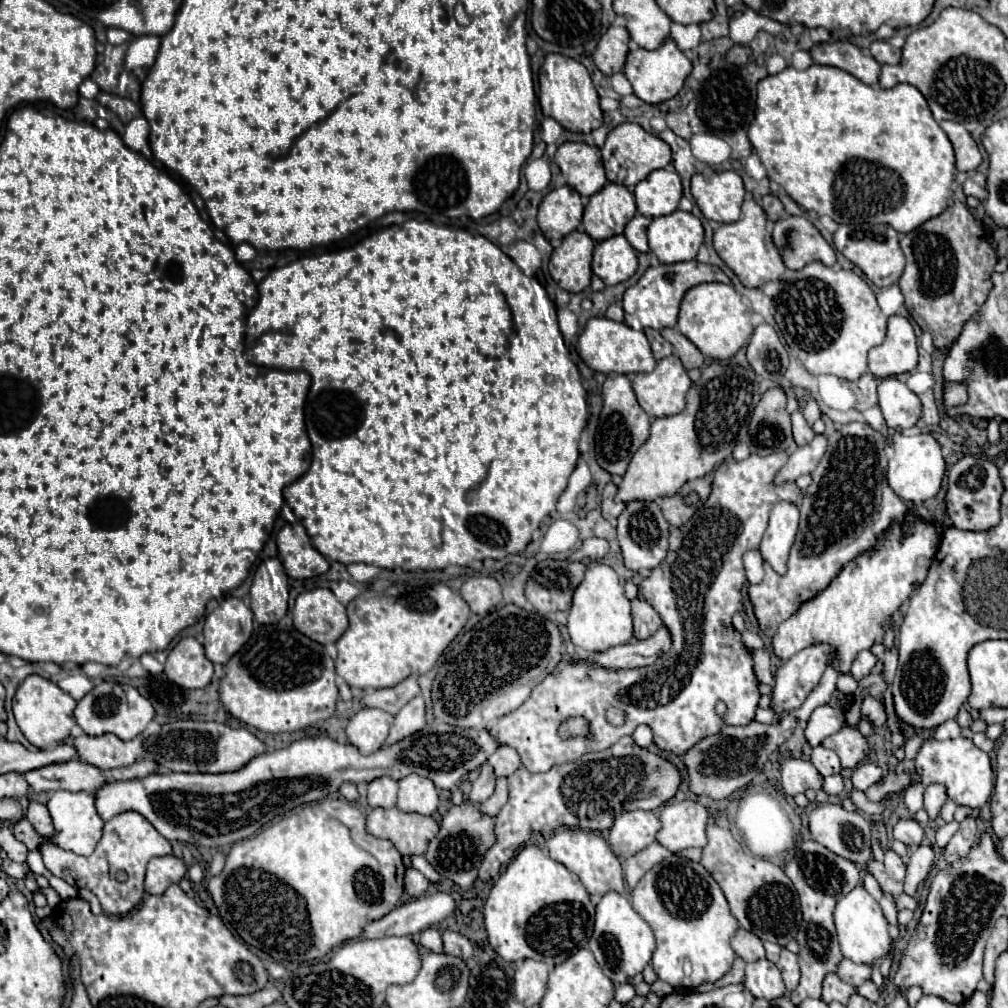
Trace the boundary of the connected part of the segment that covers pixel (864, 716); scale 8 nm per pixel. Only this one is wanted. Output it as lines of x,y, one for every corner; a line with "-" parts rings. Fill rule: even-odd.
865,696
861,700
861,720
869,720
875,728
881,728
887,722
883,700
877,696

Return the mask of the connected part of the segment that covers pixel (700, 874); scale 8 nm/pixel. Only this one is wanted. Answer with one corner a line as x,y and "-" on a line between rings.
673,854
663,862
655,864
631,892
631,904
655,934
657,950
653,952
651,964
659,980
671,984
673,988
695,988
705,982
717,982
731,968
735,952
731,950
729,940
739,926
735,922
735,916
729,912
723,890
719,890
719,884
711,878
711,874
707,874
707,870
699,862

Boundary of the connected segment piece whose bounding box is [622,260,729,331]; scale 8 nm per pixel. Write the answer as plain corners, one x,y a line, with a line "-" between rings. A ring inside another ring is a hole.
697,260
691,262
675,262
675,264
659,264
655,268
647,268
639,282
625,290
622,306
625,314
625,323
631,328
643,331
646,328
663,330
667,326
677,324
679,306
687,290
703,282
723,282
729,284
729,278
723,274
721,268
711,264
701,264

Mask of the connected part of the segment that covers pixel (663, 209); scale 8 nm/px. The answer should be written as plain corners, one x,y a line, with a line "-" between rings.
655,170
635,186
637,210
643,216
657,218
677,210
681,200
681,180
675,172

